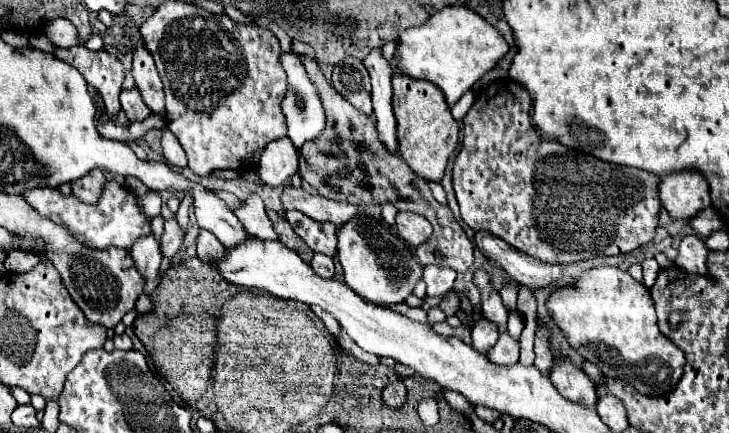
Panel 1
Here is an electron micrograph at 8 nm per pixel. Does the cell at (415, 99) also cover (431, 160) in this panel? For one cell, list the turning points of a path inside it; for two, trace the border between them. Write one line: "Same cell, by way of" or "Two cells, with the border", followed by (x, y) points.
Same cell, by way of (419, 130)

